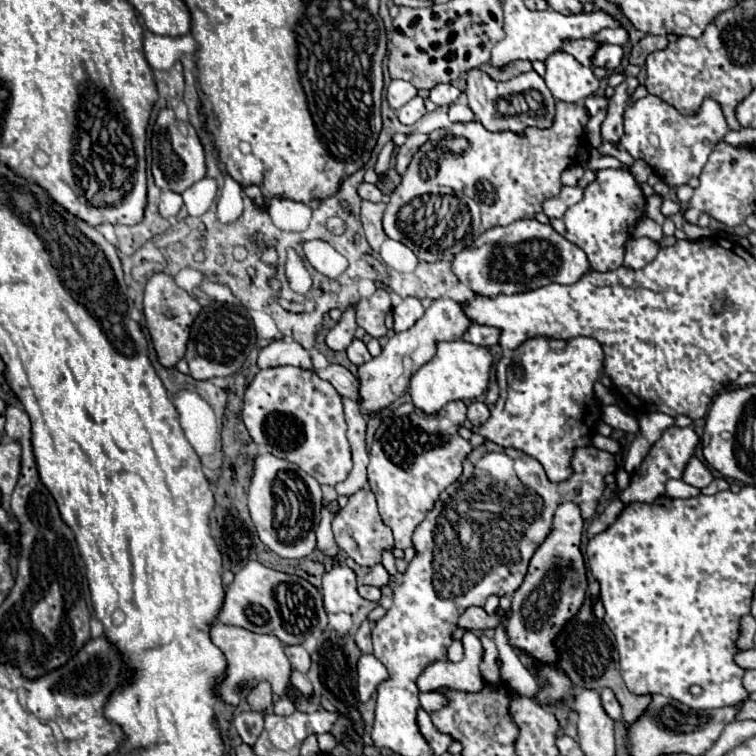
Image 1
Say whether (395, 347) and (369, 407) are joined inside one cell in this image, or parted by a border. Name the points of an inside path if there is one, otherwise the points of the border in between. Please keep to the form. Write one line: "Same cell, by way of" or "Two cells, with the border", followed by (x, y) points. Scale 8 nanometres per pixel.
Same cell, by way of (380, 375)

